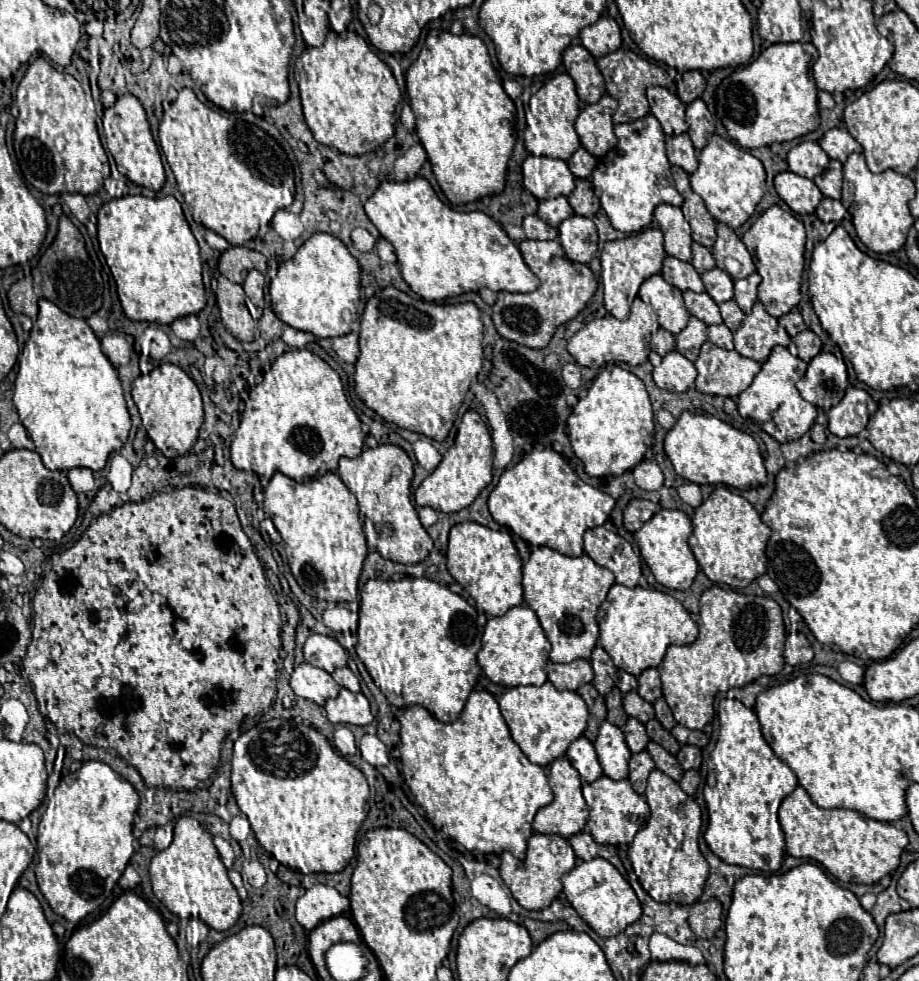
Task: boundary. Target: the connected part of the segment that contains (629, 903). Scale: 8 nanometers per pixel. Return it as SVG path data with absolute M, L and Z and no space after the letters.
M592 858L588 862L578 862L576 868L562 876L564 896L578 912L578 916L598 934L598 936L616 936L634 924L642 916L642 906L632 890L632 886L622 878L622 874L604 858Z

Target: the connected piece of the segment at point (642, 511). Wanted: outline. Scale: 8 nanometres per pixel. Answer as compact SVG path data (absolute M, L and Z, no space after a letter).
M630 500L624 510L624 528L628 532L638 532L642 524L652 518L656 512L660 512L660 504L654 504L650 500Z

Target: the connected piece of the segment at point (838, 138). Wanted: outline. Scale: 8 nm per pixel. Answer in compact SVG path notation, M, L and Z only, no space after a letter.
M844 128L828 130L820 140L820 146L832 160L840 160L840 162L846 162L846 158L852 152L862 152L862 146Z

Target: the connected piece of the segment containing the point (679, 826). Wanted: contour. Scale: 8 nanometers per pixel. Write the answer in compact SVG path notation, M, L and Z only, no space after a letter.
M660 770L650 772L644 796L650 806L650 818L628 848L632 868L642 888L654 900L692 906L702 896L702 888L708 878L708 862L698 850L698 834L702 826L700 806L692 796L682 792L678 782Z

